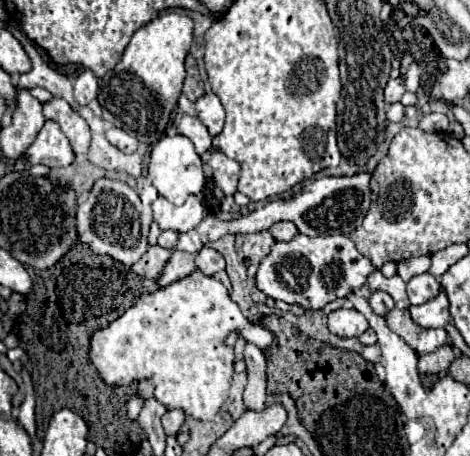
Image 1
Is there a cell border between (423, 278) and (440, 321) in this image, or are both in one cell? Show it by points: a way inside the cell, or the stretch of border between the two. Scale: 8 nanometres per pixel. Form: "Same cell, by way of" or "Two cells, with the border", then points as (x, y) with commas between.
Two cells, with the border (409, 305), (423, 305), (424, 303), (426, 303), (426, 301), (430, 301), (432, 297), (436, 297), (441, 288)

